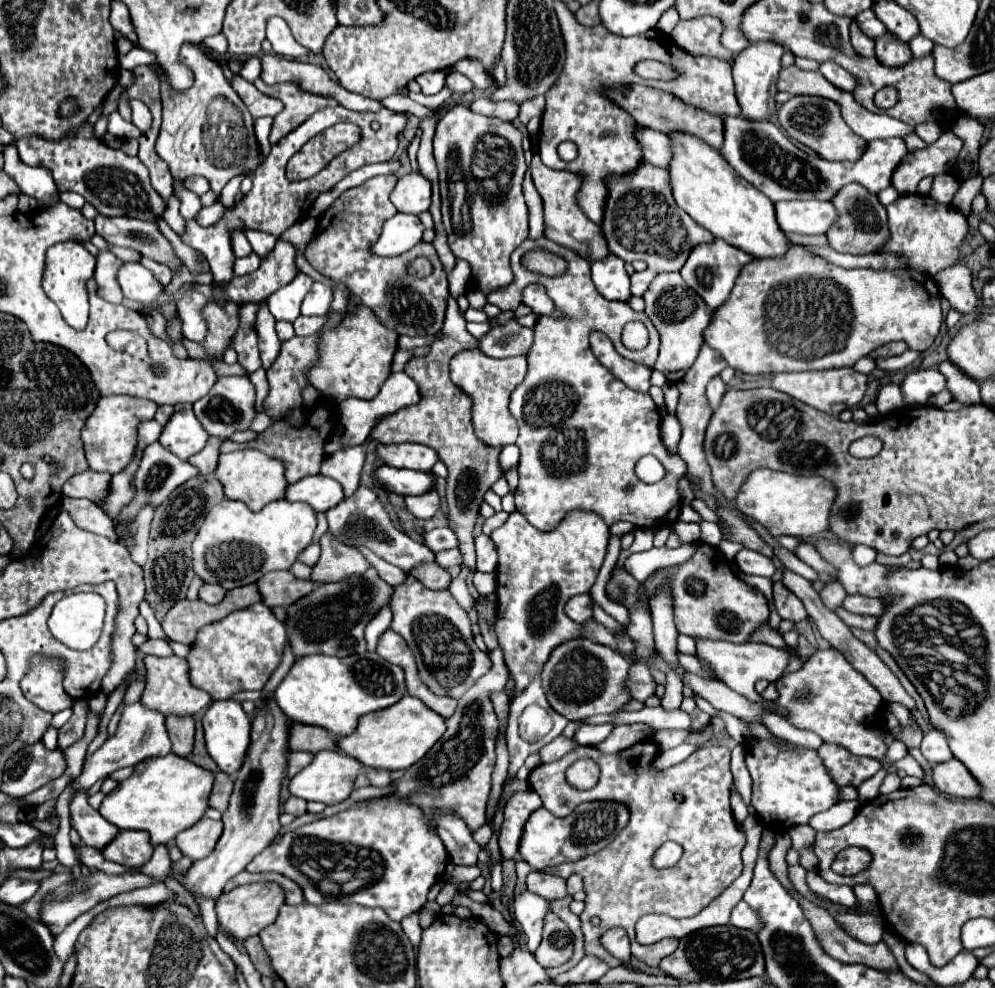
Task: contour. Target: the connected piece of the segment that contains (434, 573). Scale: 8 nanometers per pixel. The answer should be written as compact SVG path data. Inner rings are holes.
M430 563L430 565L418 565L418 569L412 569L410 575L414 575L424 587L428 589L436 589L436 591L442 591L442 589L448 589L450 585L450 573L444 571L440 565L436 563Z

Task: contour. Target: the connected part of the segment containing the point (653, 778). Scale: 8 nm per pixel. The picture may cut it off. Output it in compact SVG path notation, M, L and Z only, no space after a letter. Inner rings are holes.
M640 741L618 753L602 753L598 747L578 747L574 753L566 753L566 757L558 761L538 765L528 777L530 787L540 795L544 807L556 817L566 817L580 803L596 799L620 801L632 811L630 823L622 829L622 835L598 853L576 862L556 865L554 869L540 869L562 879L568 879L572 873L582 877L586 907L580 921L590 919L592 915L602 919L602 927L582 925L584 949L588 955L604 959L610 967L618 967L622 961L602 949L602 933L612 927L622 927L630 937L632 957L648 967L660 967L662 957L668 957L668 953L678 949L678 939L662 939L652 945L640 945L634 937L636 921L648 913L664 913L676 919L694 917L742 873L740 851L746 843L746 835L738 831L730 809L730 749L708 745L708 749L698 749L686 761L672 765L666 771L654 769L652 763L656 755L658 745L652 741ZM584 755L592 757L600 765L600 781L590 791L570 787L564 775L568 765ZM676 793L682 795L682 801L676 799ZM666 841L680 843L684 853L674 867L656 869L652 865L652 857Z

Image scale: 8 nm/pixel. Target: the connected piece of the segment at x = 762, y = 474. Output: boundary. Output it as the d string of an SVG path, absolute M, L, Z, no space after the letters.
M758 469L742 485L736 497L736 509L754 517L774 537L792 535L792 537L806 539L810 535L828 529L834 497L836 497L836 489L832 481L826 481L822 477L802 477L802 475L792 475L782 471Z

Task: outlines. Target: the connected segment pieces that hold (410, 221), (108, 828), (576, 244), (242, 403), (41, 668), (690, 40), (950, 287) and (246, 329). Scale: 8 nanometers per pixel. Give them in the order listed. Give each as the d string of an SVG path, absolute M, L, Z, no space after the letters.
M396 213L392 219L384 223L382 235L378 243L372 245L372 251L378 255L400 255L410 251L414 245L422 241L424 225L418 215Z
M78 793L70 805L70 825L78 831L84 845L90 845L102 851L120 831L112 823L108 823L96 809L88 805L88 795Z
M534 153L530 164L530 173L534 179L534 185L544 201L544 233L546 237L558 241L564 247L570 247L574 253L578 253L580 257L584 257L586 261L592 263L594 261L602 261L610 255L608 247L606 247L606 239L602 237L602 229L600 225L594 225L594 221L590 221L586 217L586 213L582 213L578 201L576 201L576 193L580 189L580 177L576 177L570 171L558 171L558 169L550 169L542 163L540 155Z
M218 377L214 387L194 403L194 413L208 433L228 437L234 431L244 431L254 419L254 385L248 377Z
M34 657L30 673L24 676L19 686L22 693L40 709L56 713L72 707L72 697L62 687L64 671L58 661Z
M704 15L688 21L678 21L670 35L676 45L690 55L712 55L728 61L734 59L734 55L720 45L722 21L718 21L718 17Z
M952 265L934 275L940 293L950 301L952 309L960 313L972 313L978 305L978 297L972 287L972 269L966 265Z
M246 303L240 305L240 325L234 335L234 349L238 353L238 363L244 367L246 375L252 375L256 369L262 367L260 353L258 353L258 335L254 329L258 303Z

